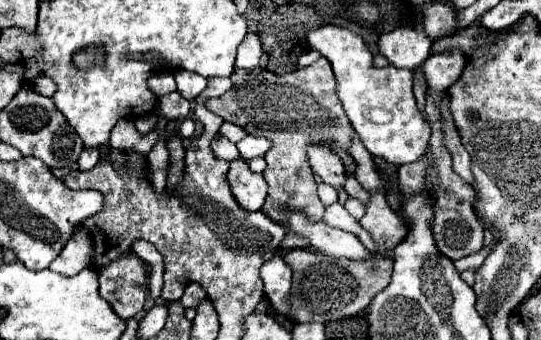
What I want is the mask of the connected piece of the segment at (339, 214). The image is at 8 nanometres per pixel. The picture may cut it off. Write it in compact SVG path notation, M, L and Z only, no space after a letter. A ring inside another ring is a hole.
M340 202L328 206L328 208L326 208L326 214L324 214L322 220L324 220L326 224L330 224L330 226L350 230L350 232L355 234L362 244L364 244L364 246L371 252L377 253L379 251L370 234L362 228L362 226L360 226L360 224L358 224L350 214L348 214L348 210L346 210Z

